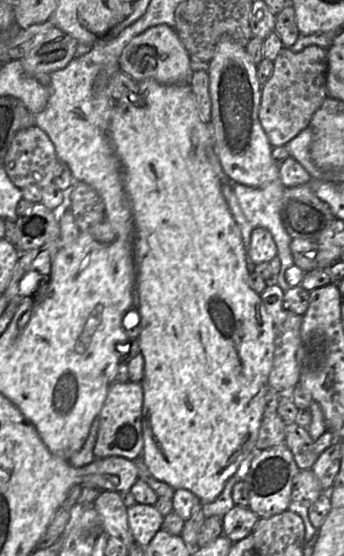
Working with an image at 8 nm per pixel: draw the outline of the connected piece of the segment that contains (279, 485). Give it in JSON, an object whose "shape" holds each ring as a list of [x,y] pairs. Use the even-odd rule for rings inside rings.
{"shape":[[[277,445],[259,452],[245,475],[249,485],[249,506],[259,518],[269,518],[288,509],[291,501],[293,479],[301,469],[287,445]]]}

